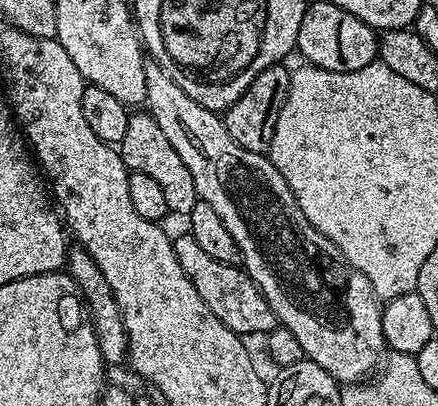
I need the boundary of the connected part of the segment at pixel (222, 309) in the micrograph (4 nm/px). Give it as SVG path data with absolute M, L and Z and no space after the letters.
M183 232L180 238L174 239L174 243L177 264L181 264L185 276L193 280L193 288L197 288L201 300L205 300L206 306L209 307L209 312L213 312L213 316L217 316L217 320L221 320L225 328L229 328L234 334L240 336L248 336L247 334L266 336L276 329L273 308L269 308L265 296L246 270L229 264L221 264L205 252L201 252L201 248L197 248L197 240L193 240L190 232Z

